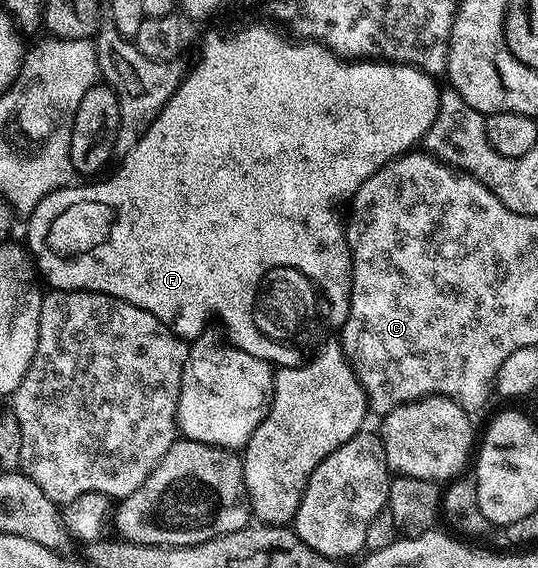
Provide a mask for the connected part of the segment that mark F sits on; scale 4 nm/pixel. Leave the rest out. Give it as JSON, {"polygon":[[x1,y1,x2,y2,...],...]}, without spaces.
{"polygon":[[260,25,234,33,231,37,208,38,202,45,202,62,183,77,174,97,168,99,150,129,144,131,140,140,121,158,122,166,111,177,103,176,98,179,103,181,95,185,74,183,40,199,38,208,33,209,28,218,28,252,31,258,36,259,37,272,44,275,45,284,50,284,51,290,88,289,141,305,144,311,165,321,167,327,183,339,197,338,202,331,198,329,204,328,206,321,215,317,226,328,225,340,229,344,240,351,260,355,266,348,260,333,254,333,254,325,250,325,250,292,258,282,258,273,262,273,266,265,284,263,299,265,312,277,318,277,334,305,334,318,345,321,350,314,350,248,346,242,343,205,351,200,352,194,366,182,366,178,380,171,383,163,394,160,407,152,408,147,417,146,414,144,423,140,424,131,436,117,439,90,430,89,431,74,416,71,410,65,344,63,341,57,335,57,331,49,289,40,278,38,272,30]]}

